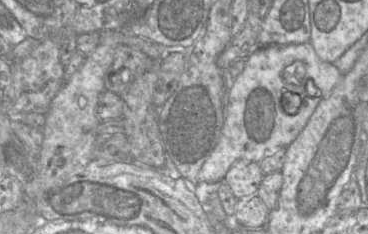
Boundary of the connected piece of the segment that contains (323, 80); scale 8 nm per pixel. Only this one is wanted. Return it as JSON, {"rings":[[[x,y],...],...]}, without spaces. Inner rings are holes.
{"rings":[[[310,41],[300,44],[257,46],[246,58],[245,68],[234,78],[233,85],[226,94],[225,119],[221,135],[217,145],[199,171],[199,181],[204,181],[209,184],[219,184],[224,180],[230,167],[239,160],[260,162],[267,154],[279,148],[286,148],[289,146],[306,126],[309,118],[314,113],[319,103],[323,99],[329,97],[342,77],[343,74],[333,63],[323,61],[318,57]],[[295,61],[304,63],[305,77],[306,79],[314,81],[314,84],[317,87],[317,94],[315,96],[310,96],[307,93],[306,82],[305,91],[303,93],[289,91],[290,93],[300,95],[302,99],[298,111],[294,114],[290,114],[284,109],[283,95],[287,90],[287,85],[294,87],[291,85],[294,83],[290,83],[284,79],[284,70]]]}

